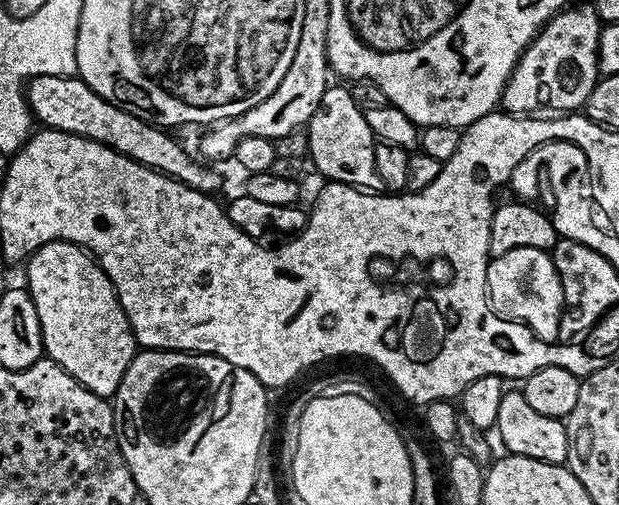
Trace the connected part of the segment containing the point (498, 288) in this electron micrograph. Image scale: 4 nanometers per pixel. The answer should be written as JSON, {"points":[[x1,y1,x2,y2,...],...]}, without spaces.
{"points":[[516,246,502,256,492,258,486,266,487,298,500,317,510,322,523,322,536,337,550,345,558,342,559,320,565,302,553,255,534,247]]}

